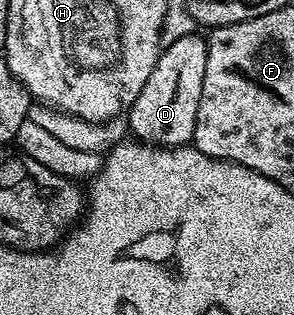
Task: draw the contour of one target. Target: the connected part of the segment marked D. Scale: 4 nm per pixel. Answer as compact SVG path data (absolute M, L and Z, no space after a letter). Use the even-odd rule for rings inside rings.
M199 34L177 38L160 51L153 66L153 74L141 86L141 94L125 113L136 141L160 148L181 148L195 139L197 106L201 106L201 86L205 82L206 39Z

